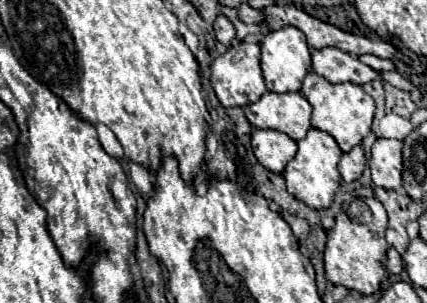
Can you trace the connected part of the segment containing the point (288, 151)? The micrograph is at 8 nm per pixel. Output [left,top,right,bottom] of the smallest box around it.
[251,130,297,174]

